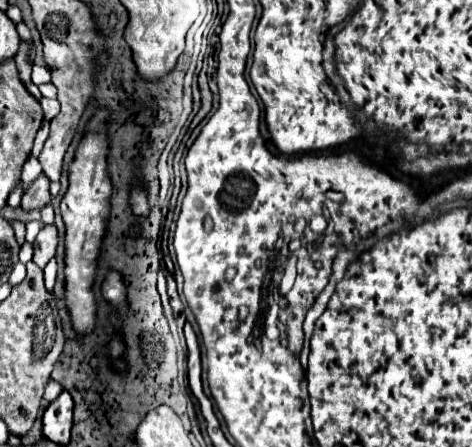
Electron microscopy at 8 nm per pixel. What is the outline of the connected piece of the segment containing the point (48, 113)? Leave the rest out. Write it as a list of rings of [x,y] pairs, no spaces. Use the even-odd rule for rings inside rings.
[[[42,97],[42,99],[40,99],[40,105],[42,105],[42,109],[44,109],[44,119],[48,119],[48,121],[60,113],[60,103],[58,103],[58,99],[46,99],[46,97]]]

